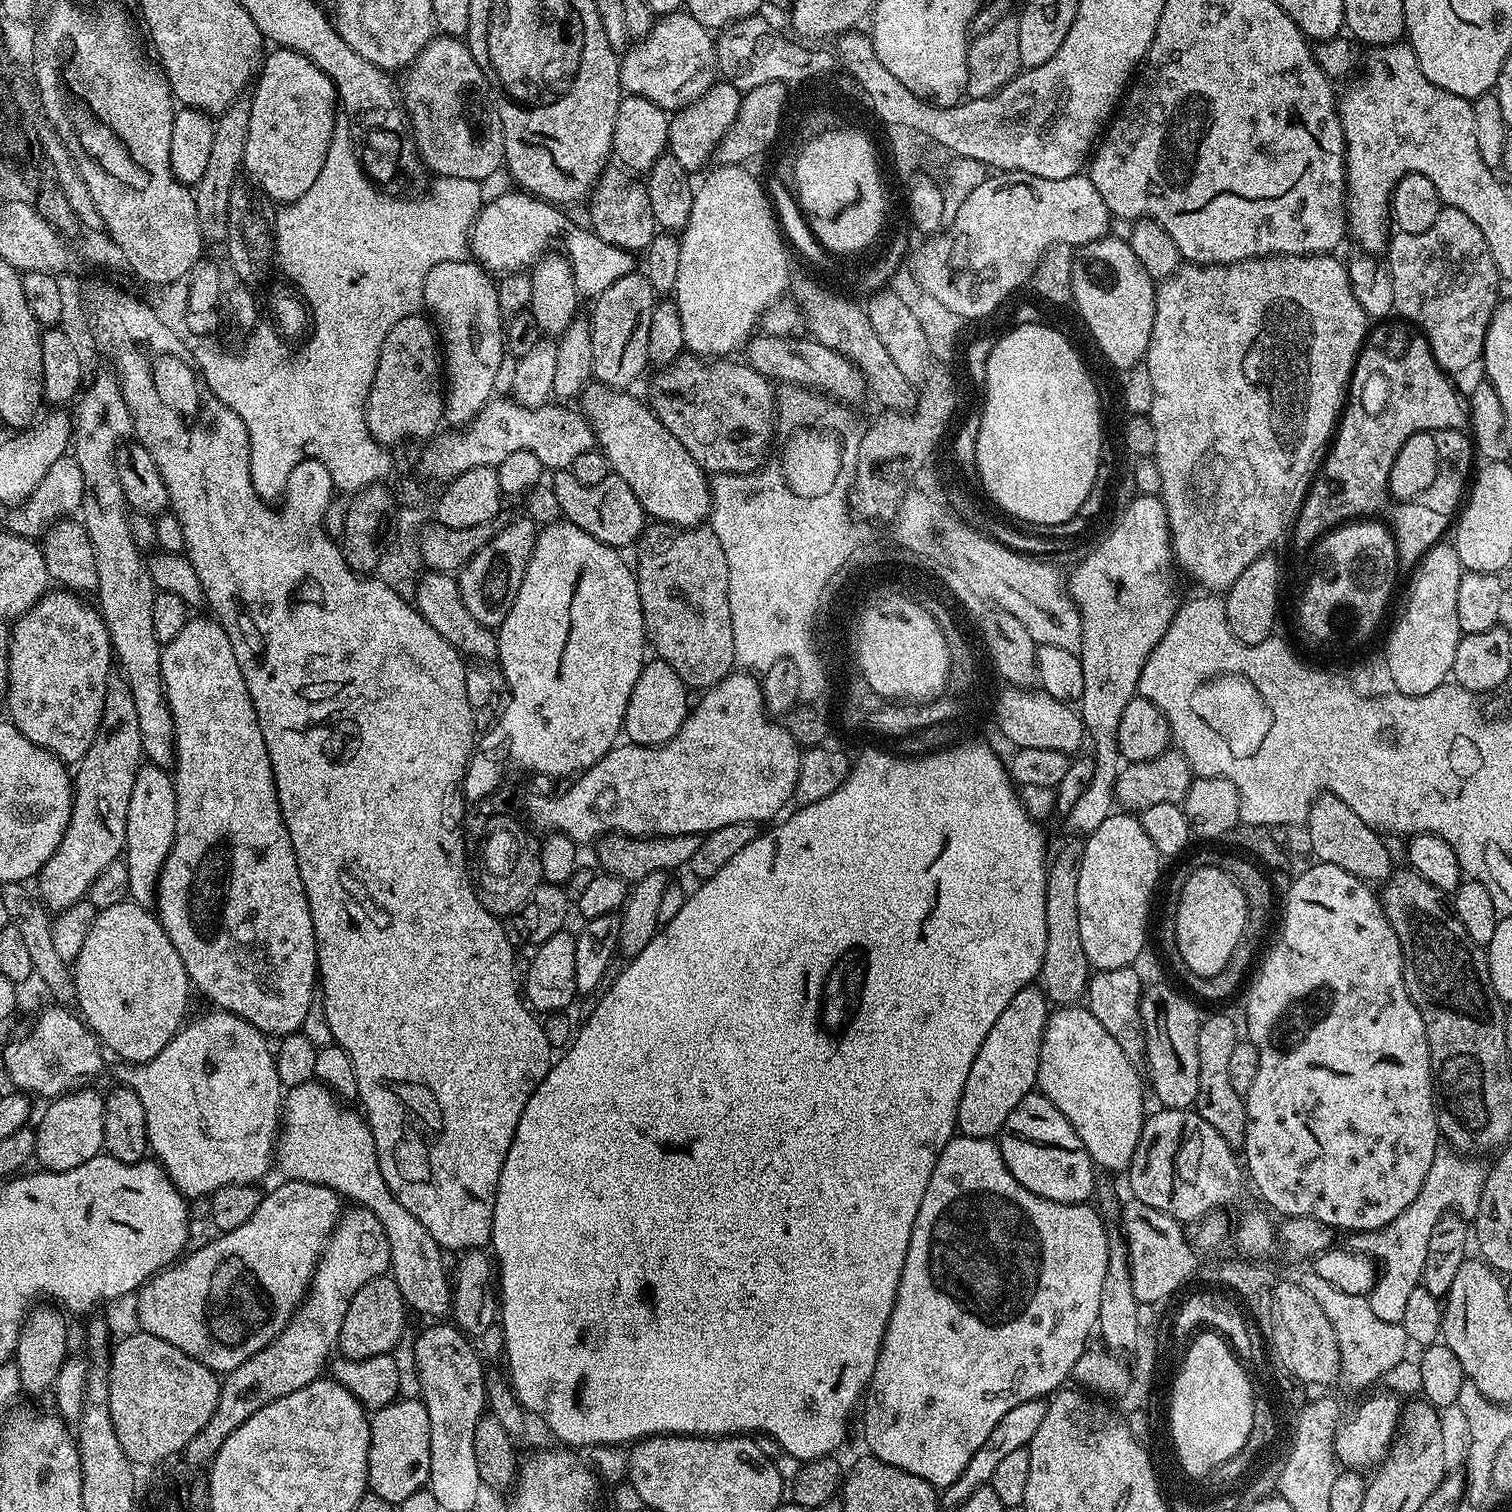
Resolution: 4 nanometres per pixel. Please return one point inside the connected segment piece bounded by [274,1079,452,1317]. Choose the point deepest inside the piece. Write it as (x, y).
(321, 1141)

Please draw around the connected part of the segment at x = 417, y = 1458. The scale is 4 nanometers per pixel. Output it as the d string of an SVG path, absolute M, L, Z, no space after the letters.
M404 1399L393 1400L370 1416L368 1486L374 1495L393 1506L425 1487L430 1474L430 1414L423 1399Z

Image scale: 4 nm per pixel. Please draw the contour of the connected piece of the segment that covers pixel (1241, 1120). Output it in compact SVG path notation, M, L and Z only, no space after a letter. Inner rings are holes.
M1218 1010L1213 1016L1205 1015L1201 1019L1198 1026L1198 1098L1194 1110L1206 1118L1206 1122L1210 1122L1210 1126L1214 1126L1222 1138L1226 1138L1233 1150L1240 1150L1246 1138L1246 1106L1244 1097L1234 1090L1230 1074L1227 1074L1227 1063L1236 1042L1234 1025L1223 1011Z

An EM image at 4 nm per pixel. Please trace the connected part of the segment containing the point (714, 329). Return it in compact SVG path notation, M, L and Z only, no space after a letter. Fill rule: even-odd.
M726 164L717 167L717 172L712 172L701 184L693 191L692 205L686 226L679 233L680 249L678 250L678 278L674 289L674 299L678 306L678 314L682 318L682 338L684 339L685 349L689 353L701 358L724 358L736 347L738 349L753 335L754 329L760 323L760 315L767 308L772 300L776 300L785 295L784 287L788 284L788 252L785 237L778 223L778 217L772 207L769 193L747 172L747 167Z

